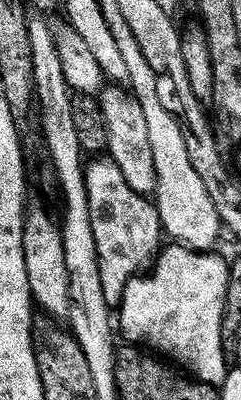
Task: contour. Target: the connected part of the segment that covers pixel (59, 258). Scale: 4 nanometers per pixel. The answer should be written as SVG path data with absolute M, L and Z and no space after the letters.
M43 207L26 208L23 217L23 252L25 277L29 281L31 297L44 316L55 321L66 320L69 313L69 272L66 269L65 249L60 224Z

